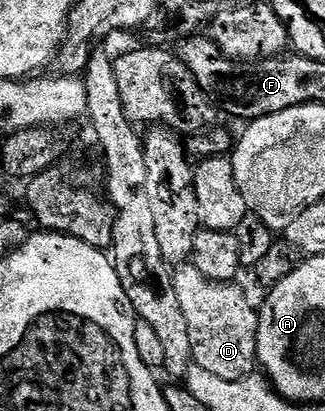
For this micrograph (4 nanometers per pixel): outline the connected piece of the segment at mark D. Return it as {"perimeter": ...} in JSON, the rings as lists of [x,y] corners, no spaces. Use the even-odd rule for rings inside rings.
{"perimeter":[[[185,263],[173,274],[175,291],[179,295],[179,304],[183,307],[183,315],[187,319],[187,335],[191,335],[193,360],[203,371],[211,371],[211,375],[219,375],[219,379],[240,381],[250,376],[258,368],[257,364],[257,319],[258,306],[249,302],[249,297],[240,289],[240,284],[227,281],[212,281],[203,271],[199,271],[192,263]]]}

